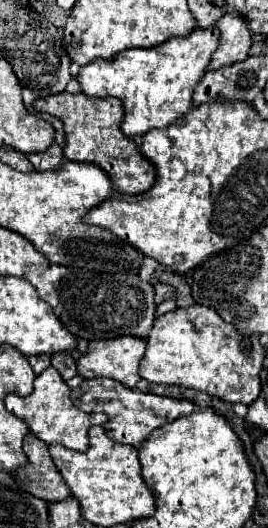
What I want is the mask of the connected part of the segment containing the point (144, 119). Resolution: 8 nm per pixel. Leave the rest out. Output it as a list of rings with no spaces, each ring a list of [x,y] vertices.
[[[193,30],[185,38],[173,38],[155,48],[131,48],[123,50],[109,62],[97,60],[89,66],[81,66],[77,72],[79,92],[93,98],[121,98],[125,118],[121,120],[121,132],[125,136],[143,136],[151,128],[165,128],[185,116],[191,106],[189,98],[203,78],[209,58],[217,48],[219,34],[211,30]]]

